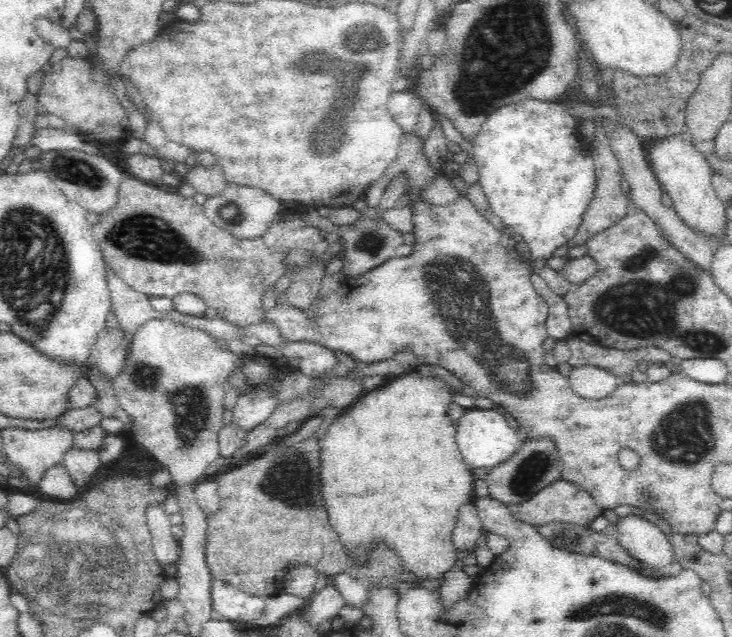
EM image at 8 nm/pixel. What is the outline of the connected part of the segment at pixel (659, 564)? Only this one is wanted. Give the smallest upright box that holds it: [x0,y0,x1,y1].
[616,516,674,568]

